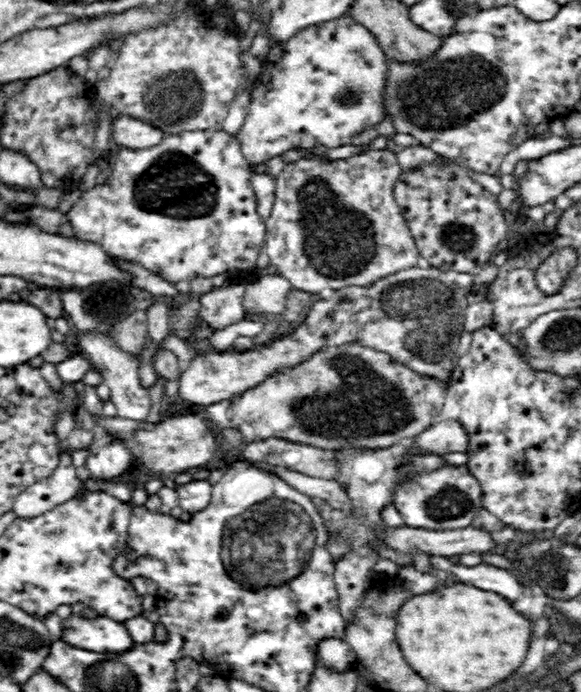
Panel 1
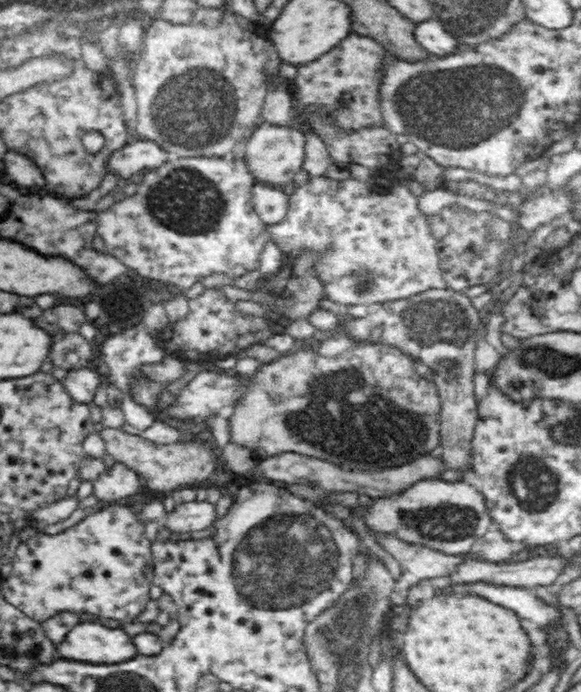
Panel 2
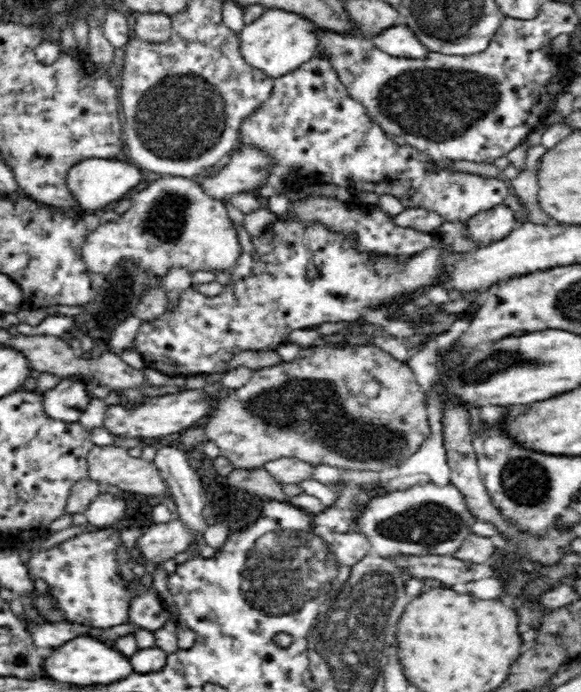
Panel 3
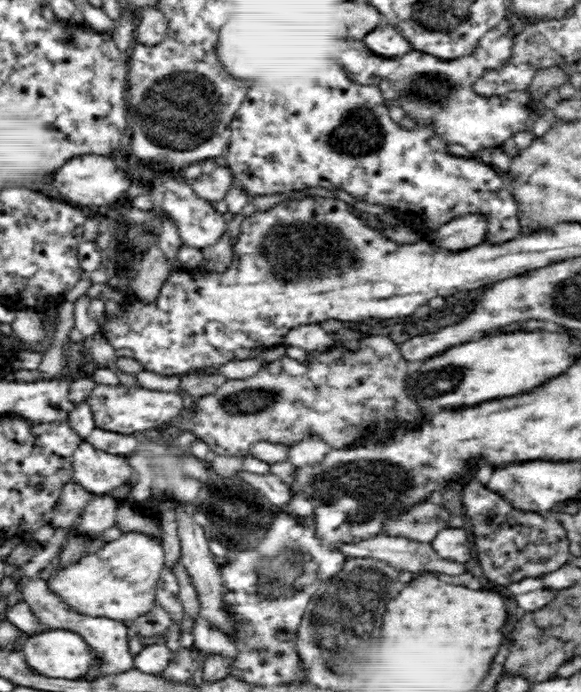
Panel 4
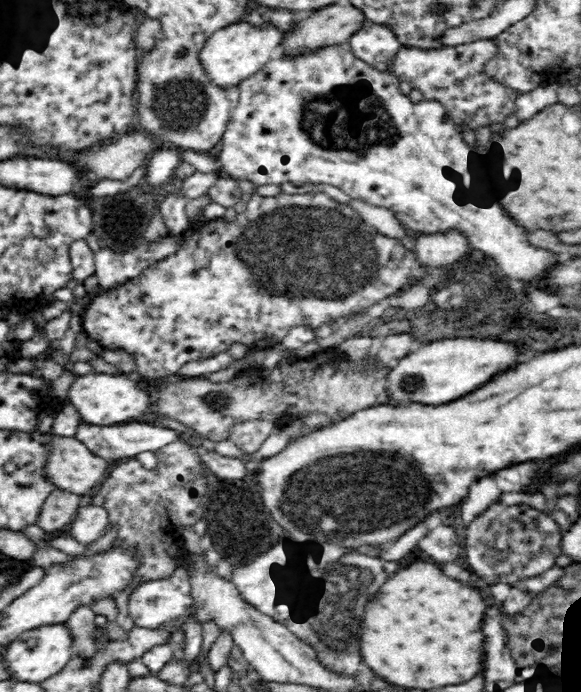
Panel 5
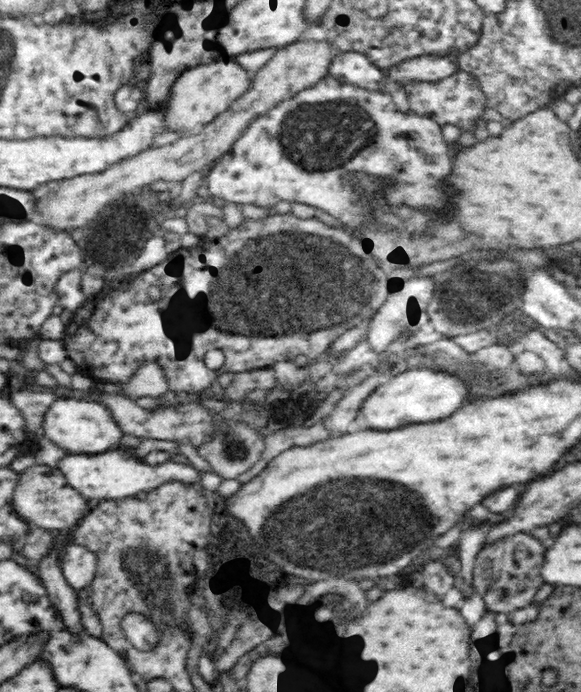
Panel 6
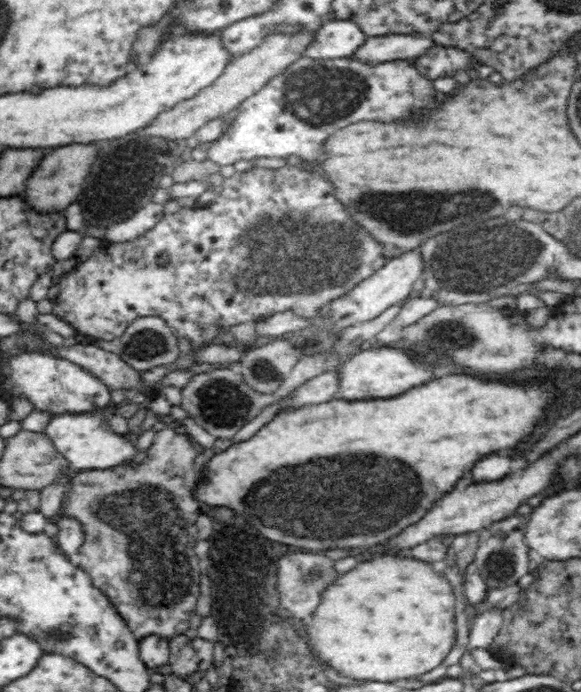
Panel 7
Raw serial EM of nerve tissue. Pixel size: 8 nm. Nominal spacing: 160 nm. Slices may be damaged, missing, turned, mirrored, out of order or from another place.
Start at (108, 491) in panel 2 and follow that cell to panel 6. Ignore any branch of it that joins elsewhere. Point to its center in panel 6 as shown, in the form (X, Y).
(79, 566)

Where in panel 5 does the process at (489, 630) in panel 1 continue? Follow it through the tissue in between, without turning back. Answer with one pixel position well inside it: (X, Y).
(426, 633)

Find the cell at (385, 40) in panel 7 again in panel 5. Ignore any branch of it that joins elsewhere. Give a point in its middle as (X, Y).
(514, 10)

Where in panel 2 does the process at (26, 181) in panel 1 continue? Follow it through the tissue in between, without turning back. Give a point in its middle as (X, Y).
(23, 171)

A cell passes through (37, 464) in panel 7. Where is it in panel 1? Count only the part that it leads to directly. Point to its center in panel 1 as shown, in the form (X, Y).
(184, 444)

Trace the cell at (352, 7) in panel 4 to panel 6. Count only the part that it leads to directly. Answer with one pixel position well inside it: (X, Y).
(66, 205)

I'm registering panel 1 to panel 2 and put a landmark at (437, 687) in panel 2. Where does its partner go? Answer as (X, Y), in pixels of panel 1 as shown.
(420, 665)

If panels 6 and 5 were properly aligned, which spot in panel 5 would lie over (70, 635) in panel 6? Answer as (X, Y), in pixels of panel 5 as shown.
(69, 600)

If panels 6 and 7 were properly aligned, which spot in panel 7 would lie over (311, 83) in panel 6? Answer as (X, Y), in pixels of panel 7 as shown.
(319, 52)

